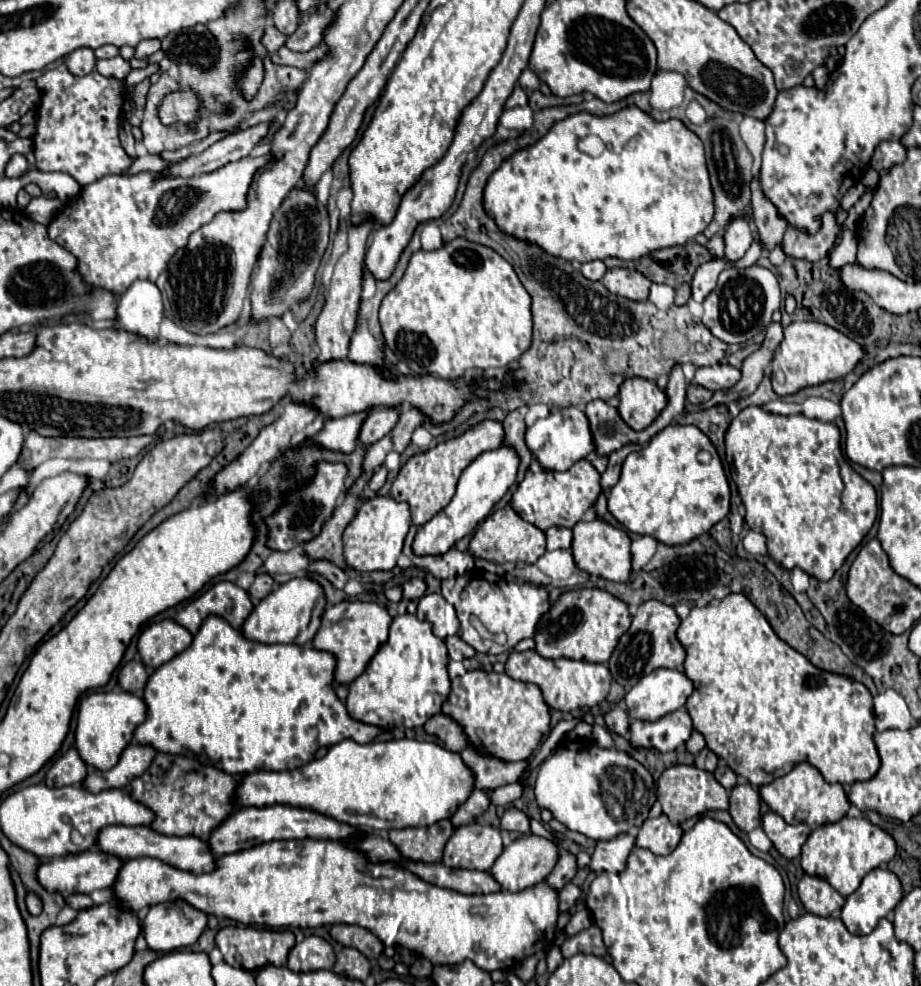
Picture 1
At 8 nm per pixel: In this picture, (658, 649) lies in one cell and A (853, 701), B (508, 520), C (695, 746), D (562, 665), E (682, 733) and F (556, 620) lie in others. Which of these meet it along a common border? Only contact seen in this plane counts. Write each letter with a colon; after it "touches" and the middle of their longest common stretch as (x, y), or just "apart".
A: touches (681, 643)
B: apart
C: apart
D: touches (609, 672)
E: apart
F: touches (619, 639)

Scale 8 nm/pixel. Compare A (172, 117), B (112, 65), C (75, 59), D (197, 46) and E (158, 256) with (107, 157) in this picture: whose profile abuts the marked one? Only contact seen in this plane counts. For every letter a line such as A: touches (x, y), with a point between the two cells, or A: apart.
A: apart
B: touches (108, 77)
C: touches (77, 75)
D: apart
E: touches (102, 177)

